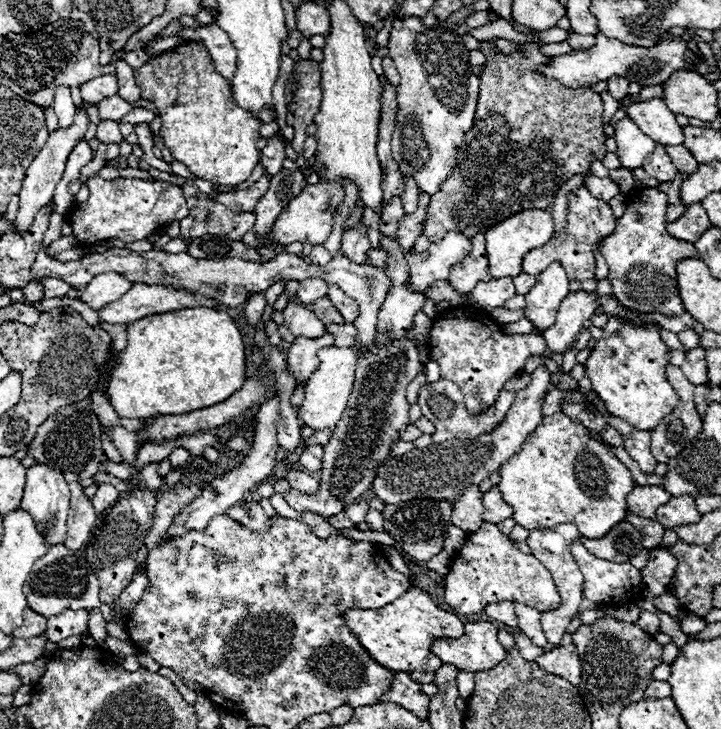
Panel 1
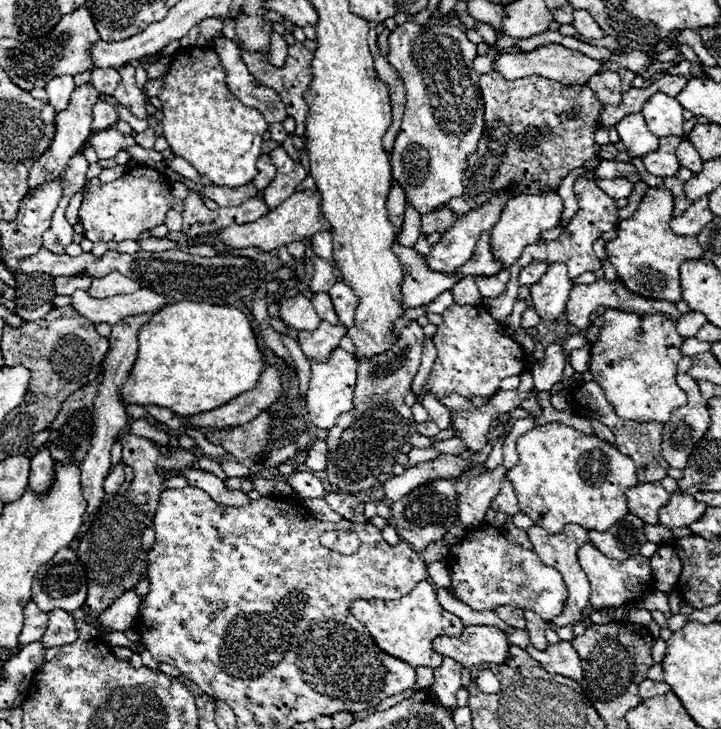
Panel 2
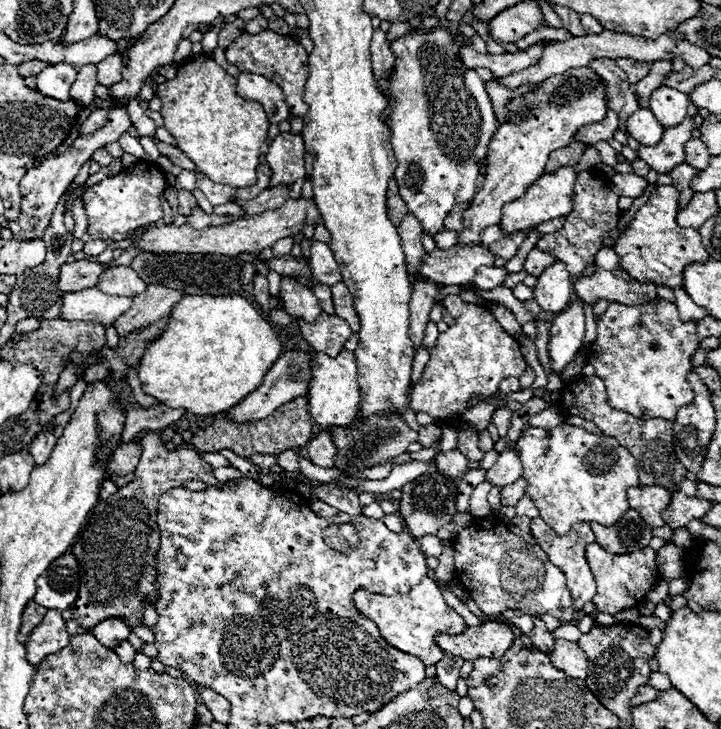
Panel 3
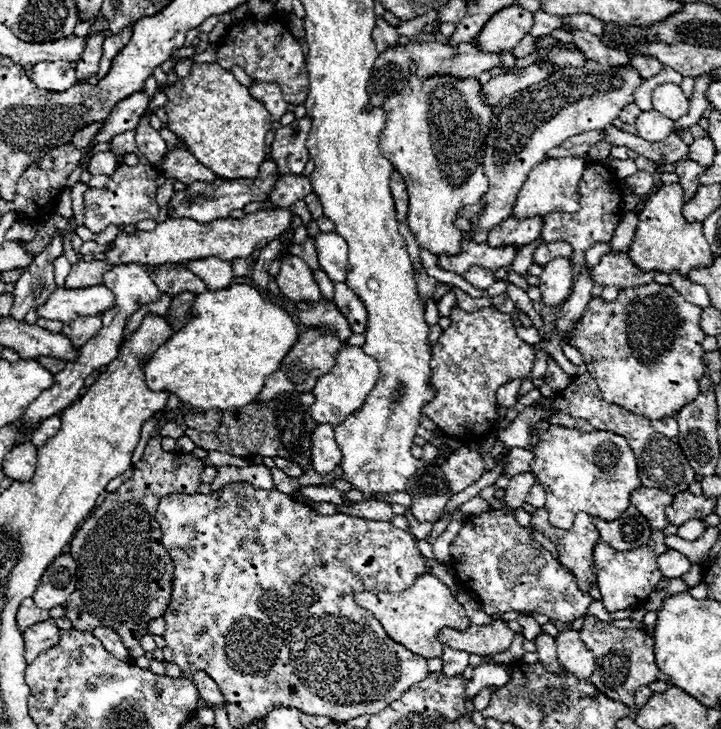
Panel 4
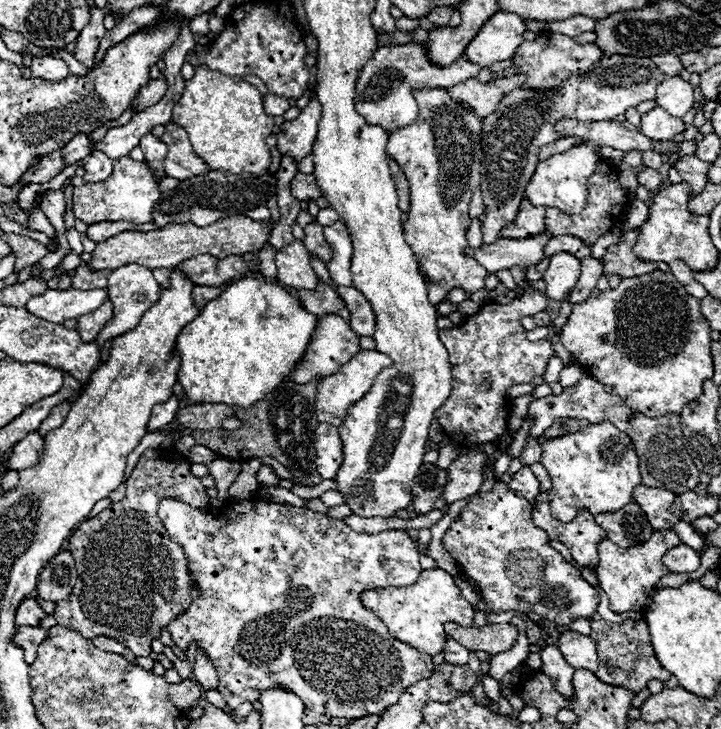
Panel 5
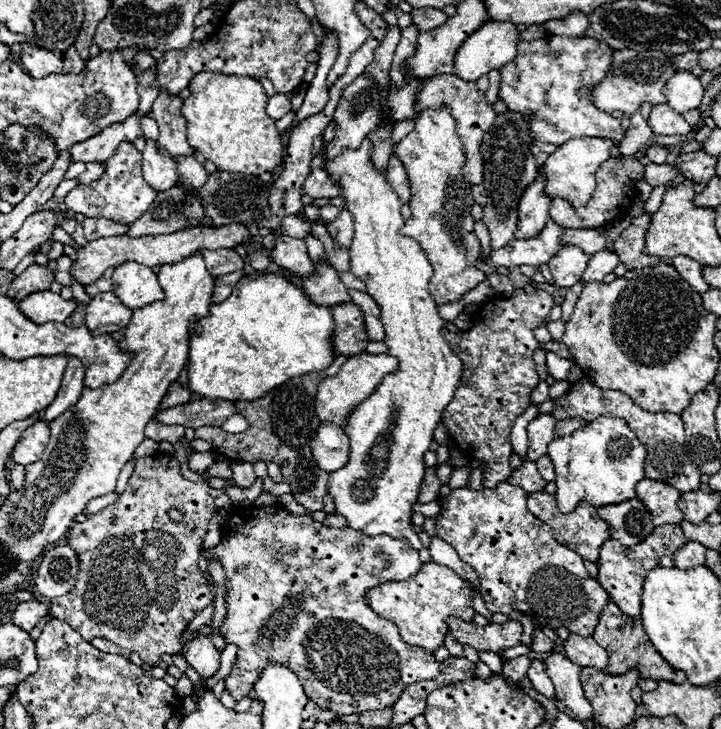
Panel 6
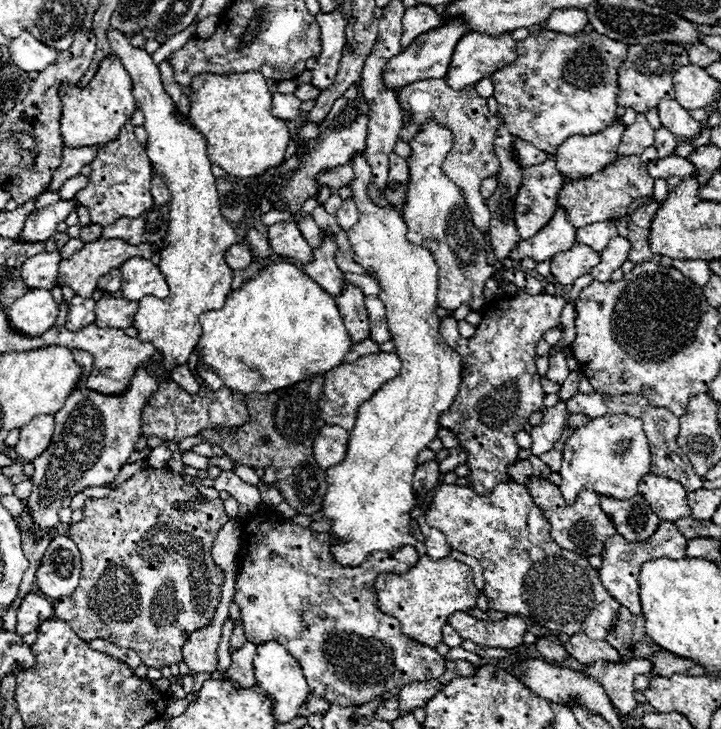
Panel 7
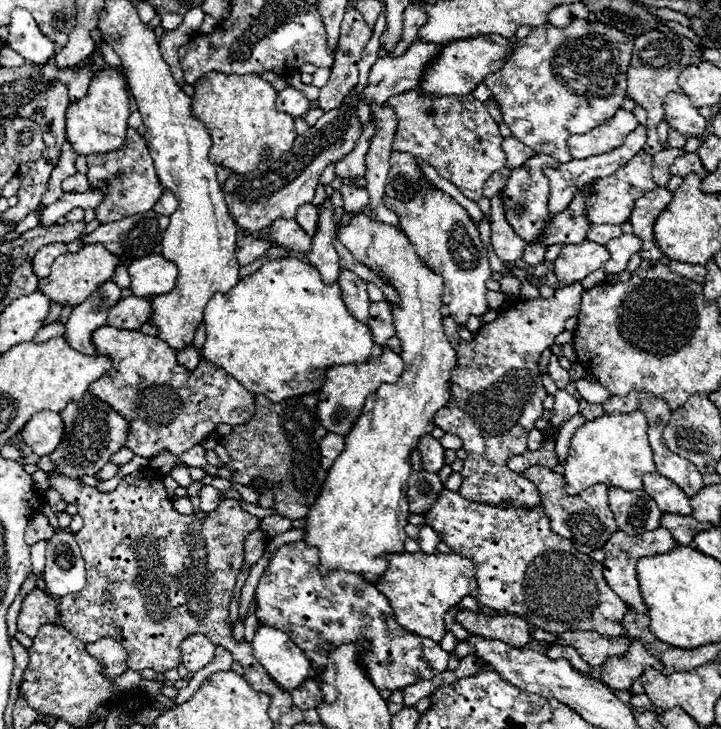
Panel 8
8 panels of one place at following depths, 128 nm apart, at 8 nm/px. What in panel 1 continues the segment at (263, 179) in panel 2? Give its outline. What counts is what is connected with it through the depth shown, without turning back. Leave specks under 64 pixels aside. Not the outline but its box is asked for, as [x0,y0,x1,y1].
[260,138,286,176]

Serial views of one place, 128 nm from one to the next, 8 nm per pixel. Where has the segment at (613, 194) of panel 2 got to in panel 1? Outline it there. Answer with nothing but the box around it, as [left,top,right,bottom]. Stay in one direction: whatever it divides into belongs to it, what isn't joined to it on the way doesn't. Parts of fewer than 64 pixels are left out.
[584,176,620,202]

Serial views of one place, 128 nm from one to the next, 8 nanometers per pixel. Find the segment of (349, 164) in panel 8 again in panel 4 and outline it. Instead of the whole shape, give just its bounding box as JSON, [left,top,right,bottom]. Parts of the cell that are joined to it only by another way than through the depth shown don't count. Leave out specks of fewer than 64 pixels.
[270,176,312,208]

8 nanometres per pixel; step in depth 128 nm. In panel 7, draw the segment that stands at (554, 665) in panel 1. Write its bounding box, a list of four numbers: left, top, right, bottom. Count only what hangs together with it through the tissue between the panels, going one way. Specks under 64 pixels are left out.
[562,634,620,664]

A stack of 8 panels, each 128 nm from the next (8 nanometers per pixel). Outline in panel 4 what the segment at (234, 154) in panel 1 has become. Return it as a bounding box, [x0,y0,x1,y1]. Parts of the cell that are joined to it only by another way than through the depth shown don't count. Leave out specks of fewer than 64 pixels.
[166,62,272,178]

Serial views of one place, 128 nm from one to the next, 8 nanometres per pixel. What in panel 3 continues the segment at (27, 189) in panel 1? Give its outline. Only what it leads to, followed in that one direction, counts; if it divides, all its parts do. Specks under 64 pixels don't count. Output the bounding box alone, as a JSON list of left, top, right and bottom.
[56,64,98,152]

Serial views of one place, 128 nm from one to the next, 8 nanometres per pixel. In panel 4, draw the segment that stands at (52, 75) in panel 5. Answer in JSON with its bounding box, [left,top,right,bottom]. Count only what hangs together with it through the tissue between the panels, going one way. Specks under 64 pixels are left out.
[32,60,76,92]

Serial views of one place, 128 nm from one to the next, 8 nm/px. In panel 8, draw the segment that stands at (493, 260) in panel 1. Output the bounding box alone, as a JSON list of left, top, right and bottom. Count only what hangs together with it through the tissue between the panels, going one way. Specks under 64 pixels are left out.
[568,108,638,160]

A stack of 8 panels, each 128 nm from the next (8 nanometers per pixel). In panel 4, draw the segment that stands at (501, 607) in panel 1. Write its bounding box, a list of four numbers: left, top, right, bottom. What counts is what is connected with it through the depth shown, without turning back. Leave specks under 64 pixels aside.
[518,616,540,640]

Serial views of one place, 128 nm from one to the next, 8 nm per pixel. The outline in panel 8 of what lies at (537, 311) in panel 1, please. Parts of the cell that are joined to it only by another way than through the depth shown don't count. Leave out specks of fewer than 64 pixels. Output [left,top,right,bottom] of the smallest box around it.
[554,240,608,284]

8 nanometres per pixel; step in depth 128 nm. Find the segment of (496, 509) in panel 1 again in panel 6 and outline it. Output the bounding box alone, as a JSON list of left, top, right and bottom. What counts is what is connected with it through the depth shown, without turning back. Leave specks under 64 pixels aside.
[508,460,546,494]

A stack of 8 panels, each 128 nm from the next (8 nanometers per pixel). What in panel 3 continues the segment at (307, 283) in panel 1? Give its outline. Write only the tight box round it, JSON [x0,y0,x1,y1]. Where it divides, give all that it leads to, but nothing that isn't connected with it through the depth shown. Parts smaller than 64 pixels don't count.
[310,242,342,286]

